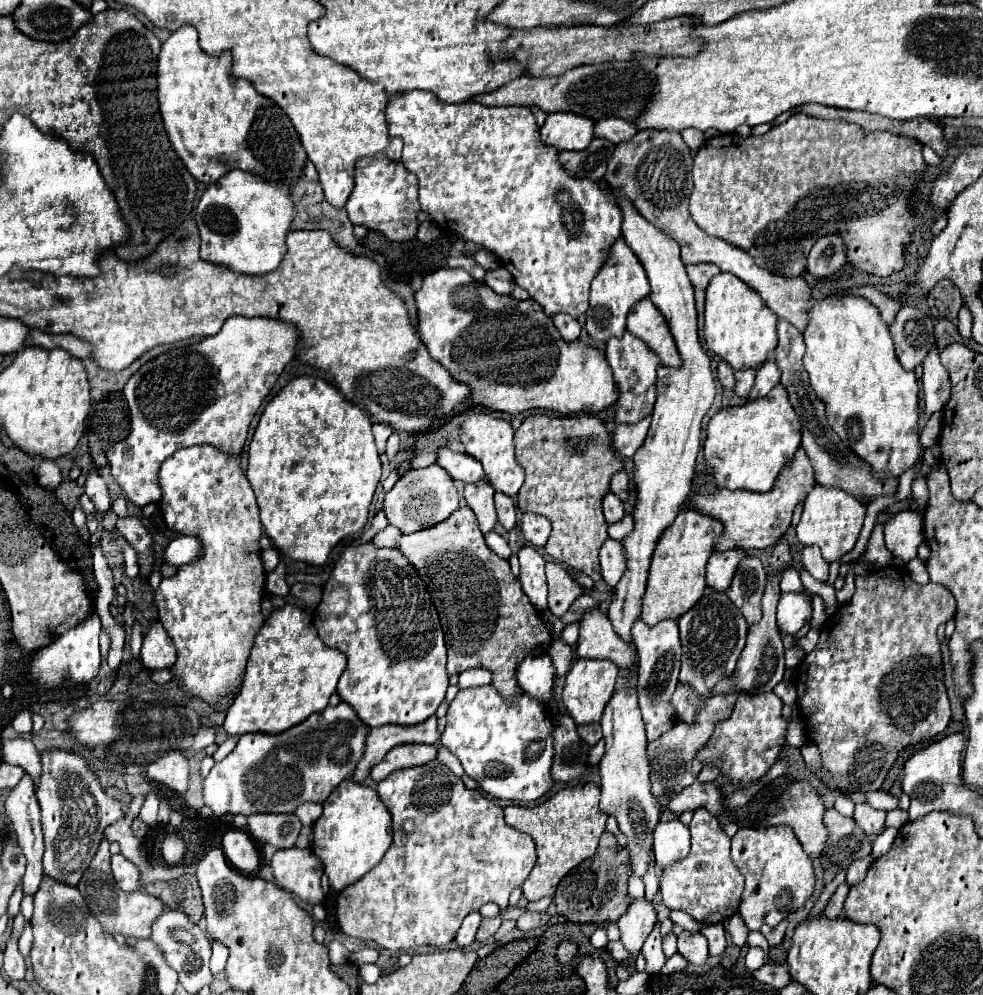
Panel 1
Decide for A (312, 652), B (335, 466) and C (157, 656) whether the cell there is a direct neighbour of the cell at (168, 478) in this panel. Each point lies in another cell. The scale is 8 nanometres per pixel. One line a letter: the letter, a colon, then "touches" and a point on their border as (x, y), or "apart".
A: touches (246, 664)
B: touches (256, 502)
C: touches (171, 640)

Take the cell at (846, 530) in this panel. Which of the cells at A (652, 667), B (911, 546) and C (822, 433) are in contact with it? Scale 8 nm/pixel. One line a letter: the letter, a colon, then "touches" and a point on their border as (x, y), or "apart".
A: apart
B: apart
C: touches (844, 491)

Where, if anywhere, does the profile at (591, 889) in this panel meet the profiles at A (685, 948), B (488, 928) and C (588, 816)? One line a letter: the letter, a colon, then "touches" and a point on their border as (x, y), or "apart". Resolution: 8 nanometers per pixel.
A: apart
B: apart
C: touches (579, 863)

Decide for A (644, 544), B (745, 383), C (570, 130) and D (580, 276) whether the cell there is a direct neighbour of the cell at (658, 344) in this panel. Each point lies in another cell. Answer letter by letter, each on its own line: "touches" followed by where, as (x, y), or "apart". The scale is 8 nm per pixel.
A: touches (669, 332)
B: apart
C: apart
D: apart

